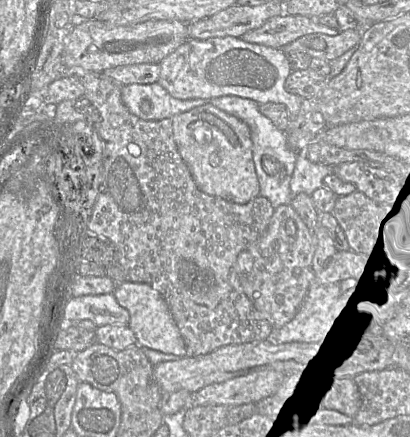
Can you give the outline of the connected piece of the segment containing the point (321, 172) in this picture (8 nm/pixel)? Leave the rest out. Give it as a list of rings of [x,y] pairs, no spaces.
[[[299,152],[290,180],[292,196],[299,193],[310,196],[323,186],[323,179],[330,174],[333,174],[333,166],[312,163],[305,152]]]

